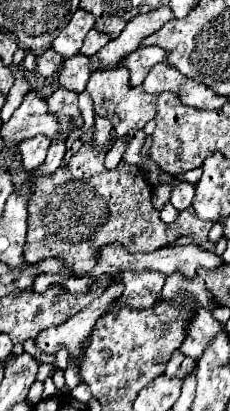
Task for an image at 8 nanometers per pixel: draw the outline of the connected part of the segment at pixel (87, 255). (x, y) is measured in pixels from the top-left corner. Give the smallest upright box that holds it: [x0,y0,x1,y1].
[24,143,214,277]

